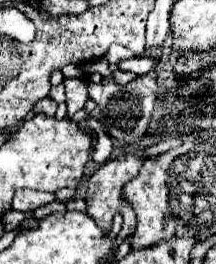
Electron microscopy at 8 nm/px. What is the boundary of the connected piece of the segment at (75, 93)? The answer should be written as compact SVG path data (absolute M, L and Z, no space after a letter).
M66 78L66 80L64 80L64 88L66 88L68 116L72 116L72 114L76 114L78 110L84 108L84 104L86 104L86 100L88 100L88 84L86 84L86 80Z

